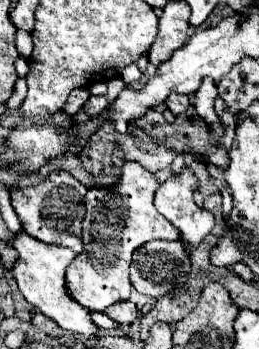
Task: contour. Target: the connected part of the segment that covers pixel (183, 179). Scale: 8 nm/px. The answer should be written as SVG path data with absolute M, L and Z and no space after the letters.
M184 168L182 174L170 176L164 184L160 184L154 198L156 210L180 230L180 240L186 246L186 250L196 248L204 240L204 236L210 234L210 230L214 228L214 216L208 210L198 208L194 204L194 188L198 188L198 180L190 168Z

